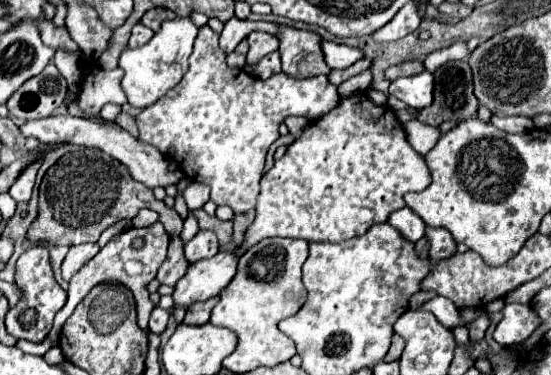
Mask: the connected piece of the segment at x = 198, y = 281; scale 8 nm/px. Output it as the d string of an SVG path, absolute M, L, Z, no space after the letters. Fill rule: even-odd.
M220 250L208 260L198 260L190 264L188 272L180 278L174 288L174 304L190 306L200 300L208 300L226 288L236 276L238 256L236 250Z

